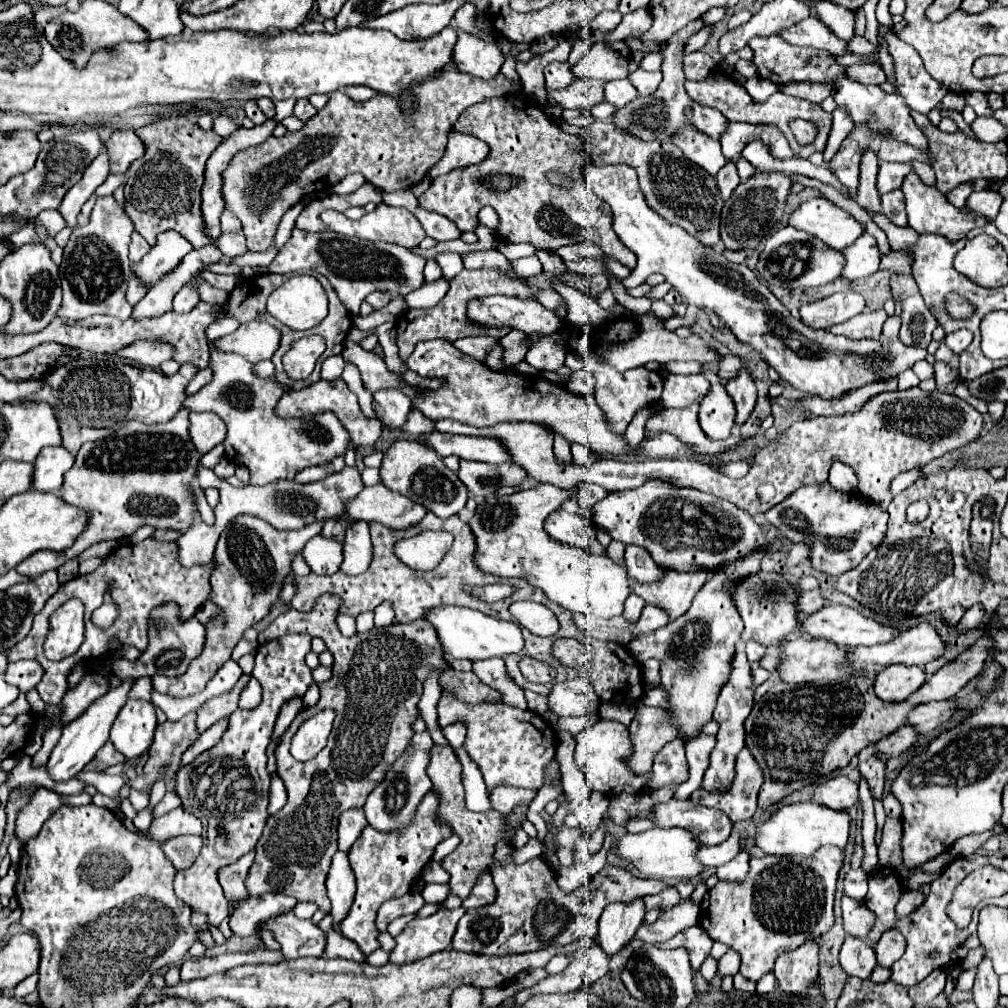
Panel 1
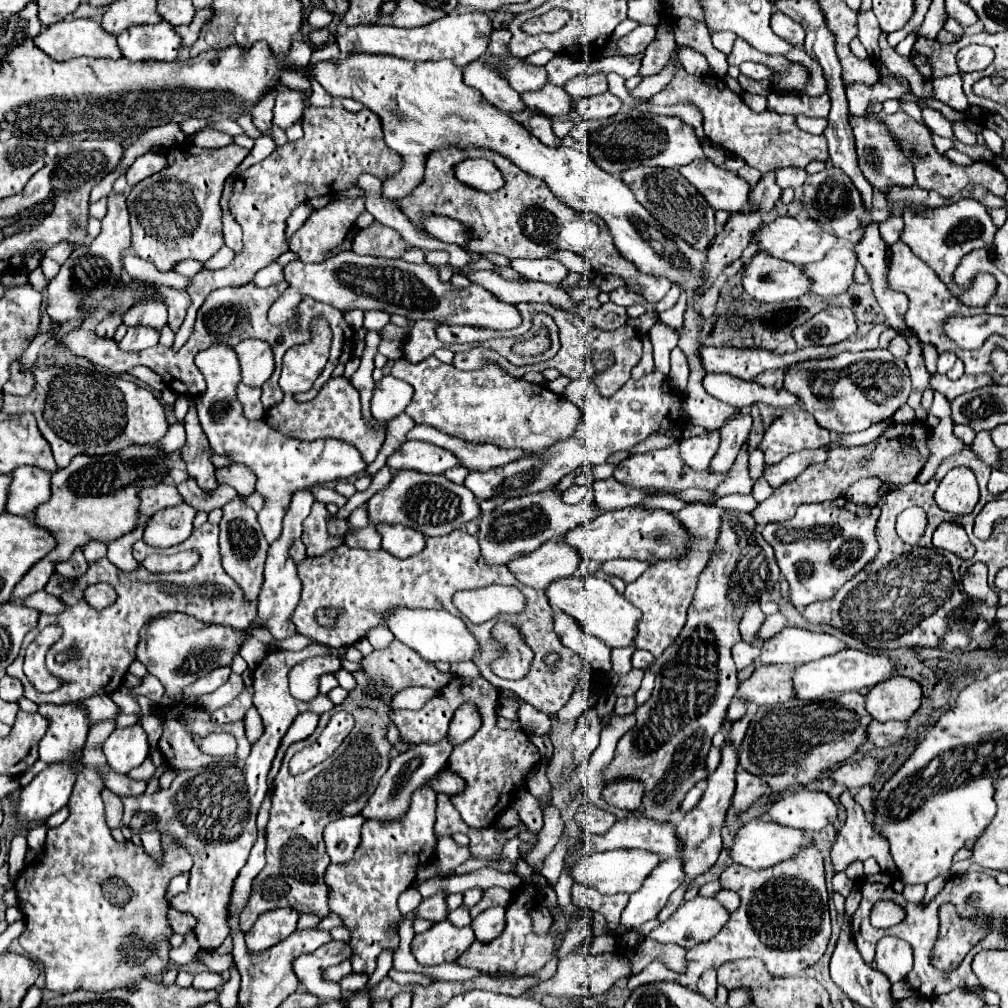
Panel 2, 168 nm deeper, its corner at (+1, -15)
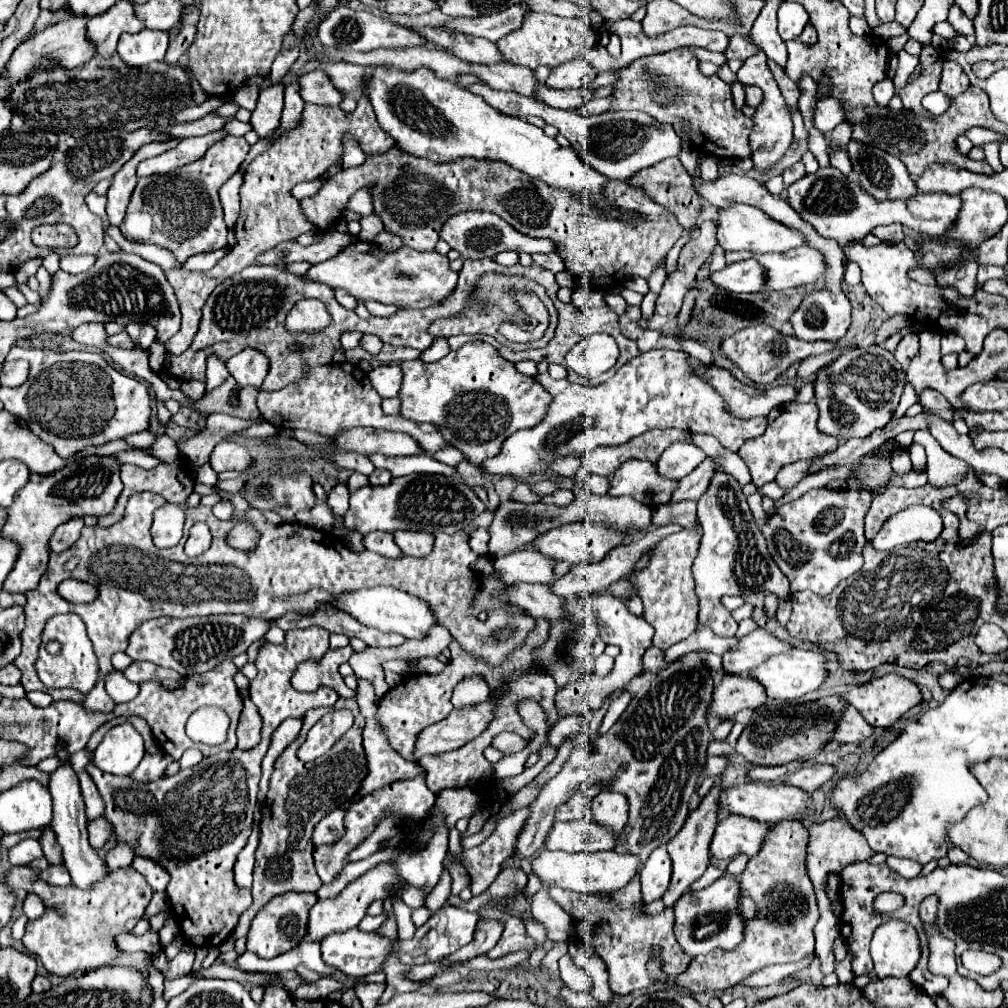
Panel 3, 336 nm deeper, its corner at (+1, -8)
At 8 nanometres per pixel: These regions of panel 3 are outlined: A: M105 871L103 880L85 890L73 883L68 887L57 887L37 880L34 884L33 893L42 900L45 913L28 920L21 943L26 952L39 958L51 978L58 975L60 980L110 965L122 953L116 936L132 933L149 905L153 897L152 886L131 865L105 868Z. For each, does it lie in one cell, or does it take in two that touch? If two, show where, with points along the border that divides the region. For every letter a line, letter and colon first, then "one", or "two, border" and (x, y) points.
A: one

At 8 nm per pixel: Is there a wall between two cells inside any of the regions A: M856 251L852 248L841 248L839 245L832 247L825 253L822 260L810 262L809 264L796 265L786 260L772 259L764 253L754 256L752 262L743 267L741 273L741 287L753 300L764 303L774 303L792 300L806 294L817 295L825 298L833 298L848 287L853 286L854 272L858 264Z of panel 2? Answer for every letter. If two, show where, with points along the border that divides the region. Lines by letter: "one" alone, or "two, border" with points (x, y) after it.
A: two, border (799, 265), (798, 267), (809, 283), (809, 292)

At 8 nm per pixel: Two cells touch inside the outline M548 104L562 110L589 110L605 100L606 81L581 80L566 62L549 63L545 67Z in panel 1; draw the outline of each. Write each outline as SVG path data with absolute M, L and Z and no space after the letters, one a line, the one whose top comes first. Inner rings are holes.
M566 62L549 63L545 67L545 82L548 90L560 90L569 88L575 81L576 75L571 71L571 65Z
M575 78L569 88L548 90L548 104L562 110L589 110L605 100L606 81Z

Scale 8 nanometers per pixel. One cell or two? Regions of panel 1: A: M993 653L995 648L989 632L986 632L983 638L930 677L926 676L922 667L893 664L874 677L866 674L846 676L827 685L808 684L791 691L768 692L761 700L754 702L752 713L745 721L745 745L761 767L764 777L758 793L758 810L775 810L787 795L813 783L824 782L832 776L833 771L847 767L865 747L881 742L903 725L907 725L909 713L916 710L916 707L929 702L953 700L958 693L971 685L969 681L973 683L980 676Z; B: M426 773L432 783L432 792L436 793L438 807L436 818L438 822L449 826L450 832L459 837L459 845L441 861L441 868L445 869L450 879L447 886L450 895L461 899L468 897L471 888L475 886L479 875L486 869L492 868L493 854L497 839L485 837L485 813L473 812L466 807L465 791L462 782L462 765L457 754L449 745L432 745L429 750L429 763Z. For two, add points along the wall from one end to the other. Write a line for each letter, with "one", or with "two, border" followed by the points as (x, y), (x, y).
A: two, border (874, 677), (874, 692), (886, 701), (904, 700), (919, 688), (927, 677)
B: one

